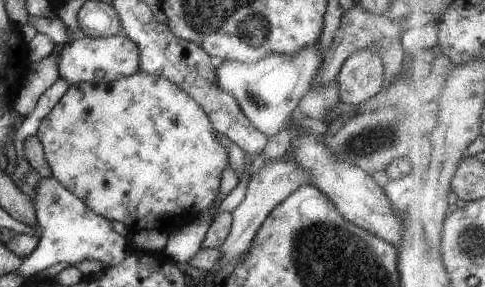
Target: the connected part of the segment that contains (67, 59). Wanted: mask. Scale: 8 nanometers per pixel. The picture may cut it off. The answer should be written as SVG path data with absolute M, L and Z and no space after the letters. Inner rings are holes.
M122 34L109 37L86 37L74 39L64 44L58 54L57 71L62 78L73 85L89 82L93 85L118 80L139 70L139 52L136 45Z

